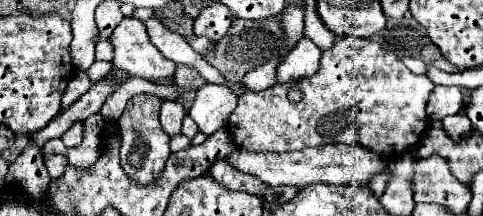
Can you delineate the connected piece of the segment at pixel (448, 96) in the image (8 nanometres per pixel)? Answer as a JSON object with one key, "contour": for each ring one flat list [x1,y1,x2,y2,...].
{"contour":[[434,87,428,99,426,113,432,121,440,121,446,115,456,115,462,111,462,93,458,87]]}

